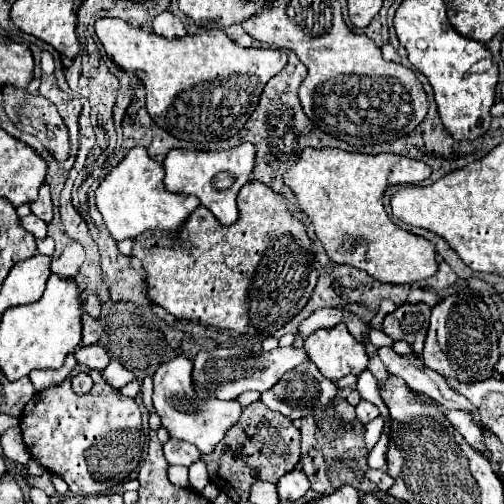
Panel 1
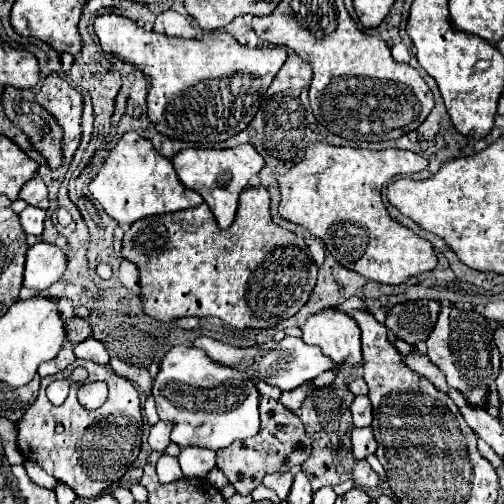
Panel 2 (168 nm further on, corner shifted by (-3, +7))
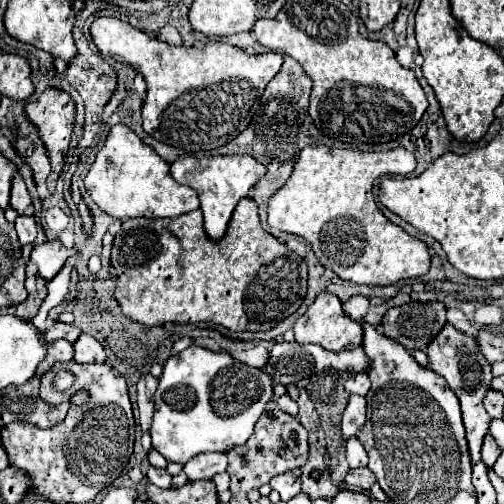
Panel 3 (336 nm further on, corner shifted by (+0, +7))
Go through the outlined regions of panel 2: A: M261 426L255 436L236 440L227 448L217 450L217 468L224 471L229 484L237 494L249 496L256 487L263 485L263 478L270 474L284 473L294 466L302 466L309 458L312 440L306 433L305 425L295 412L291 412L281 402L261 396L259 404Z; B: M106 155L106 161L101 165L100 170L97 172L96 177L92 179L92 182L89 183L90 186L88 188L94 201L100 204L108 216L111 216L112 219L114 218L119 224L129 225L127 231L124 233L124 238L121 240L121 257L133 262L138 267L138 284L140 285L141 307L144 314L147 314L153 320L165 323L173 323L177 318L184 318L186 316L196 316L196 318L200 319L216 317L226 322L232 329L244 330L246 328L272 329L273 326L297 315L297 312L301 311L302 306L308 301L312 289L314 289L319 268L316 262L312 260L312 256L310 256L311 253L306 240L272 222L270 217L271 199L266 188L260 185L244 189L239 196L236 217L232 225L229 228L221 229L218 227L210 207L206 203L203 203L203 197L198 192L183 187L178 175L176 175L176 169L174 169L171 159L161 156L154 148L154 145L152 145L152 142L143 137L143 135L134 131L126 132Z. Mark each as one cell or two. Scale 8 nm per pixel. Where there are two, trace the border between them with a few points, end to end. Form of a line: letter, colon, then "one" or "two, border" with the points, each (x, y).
A: one
B: two, border (202, 203), (185, 209), (141, 217), (129, 225)

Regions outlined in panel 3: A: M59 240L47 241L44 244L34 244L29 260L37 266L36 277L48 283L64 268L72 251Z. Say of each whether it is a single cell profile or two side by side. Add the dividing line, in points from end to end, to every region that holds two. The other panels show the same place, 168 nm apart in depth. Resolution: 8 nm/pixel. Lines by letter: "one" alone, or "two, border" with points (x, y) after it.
A: one

